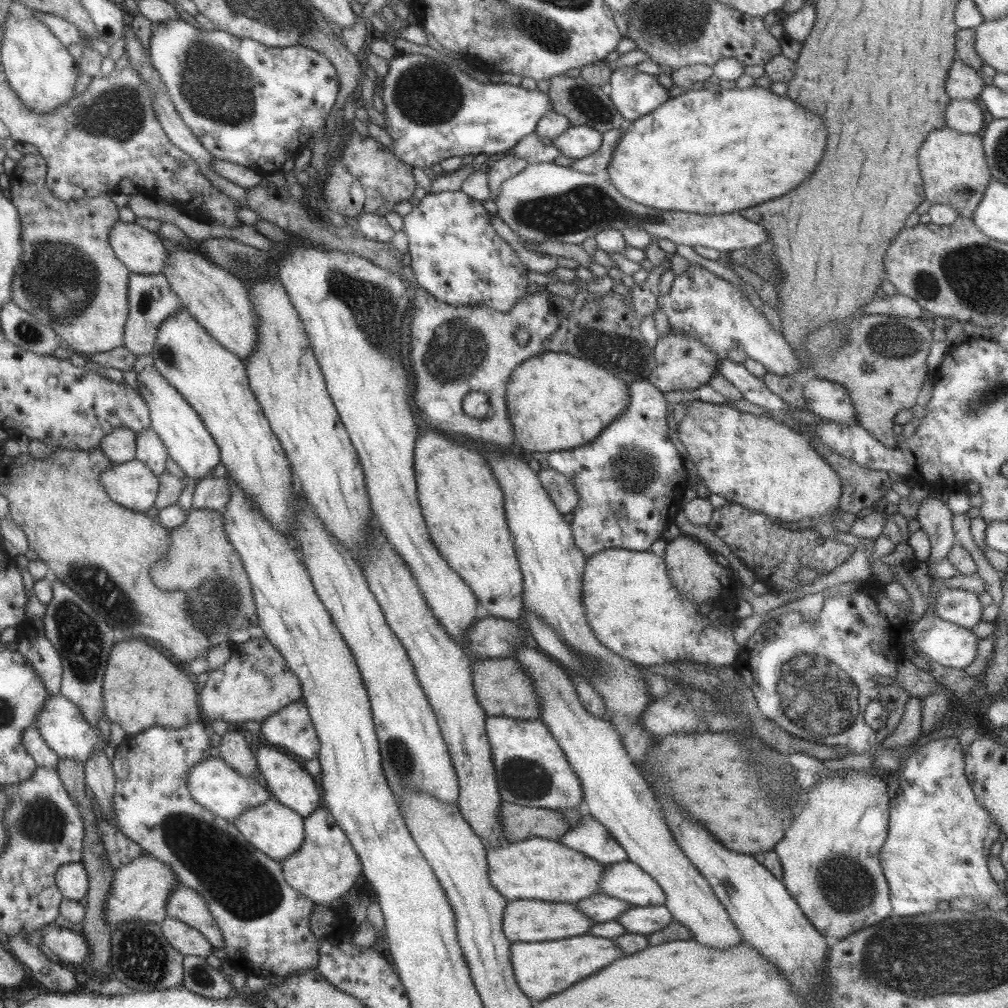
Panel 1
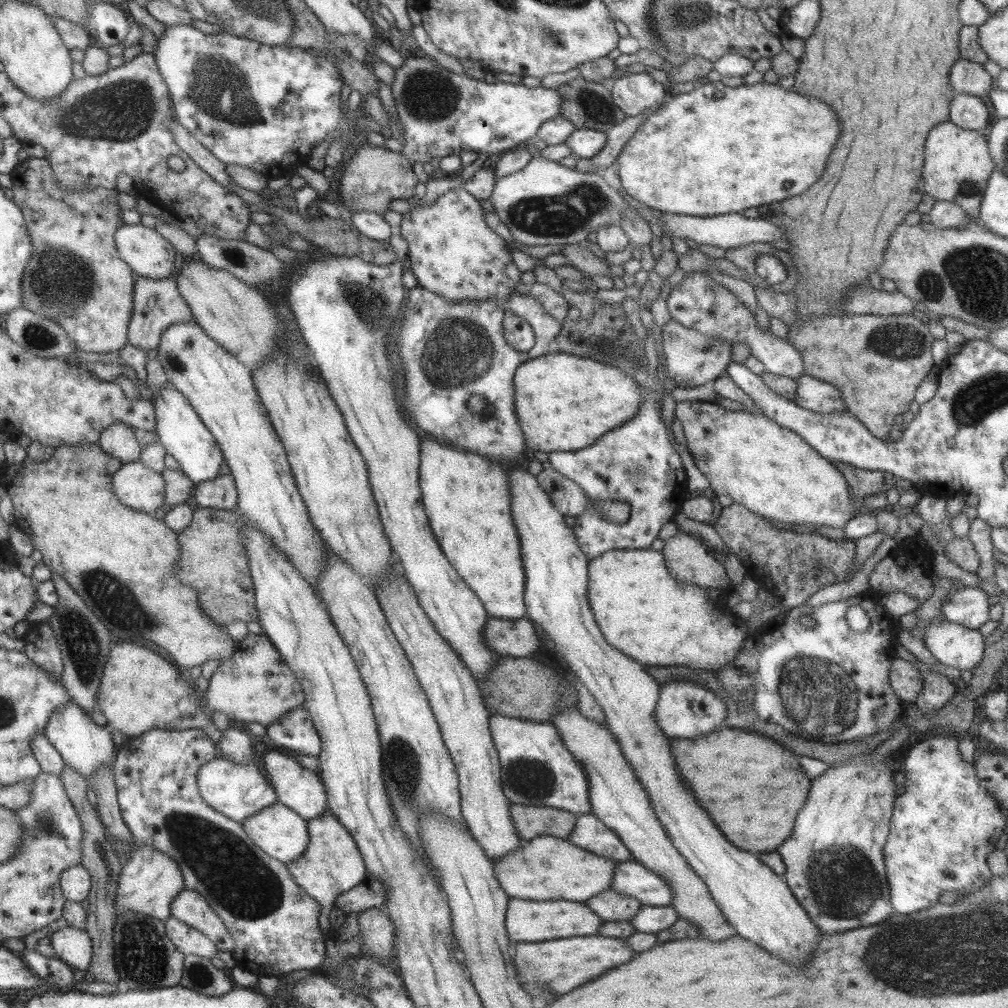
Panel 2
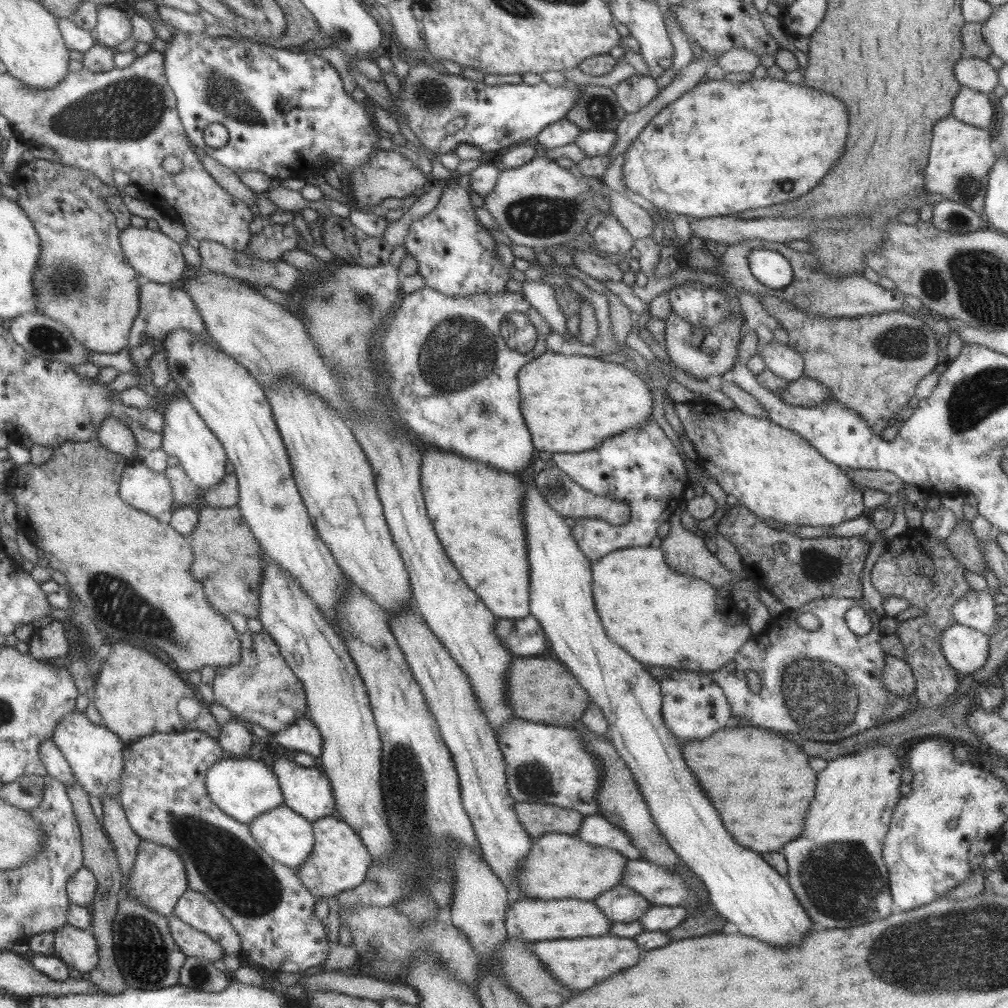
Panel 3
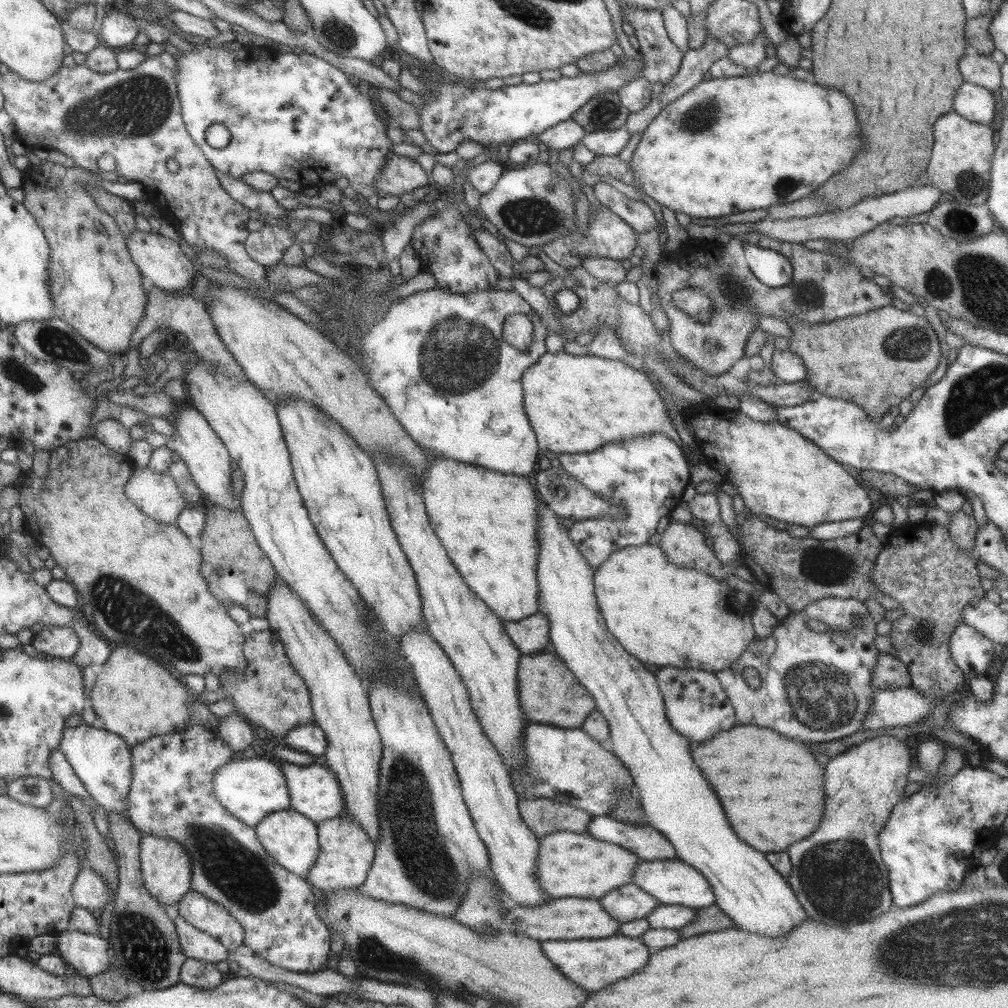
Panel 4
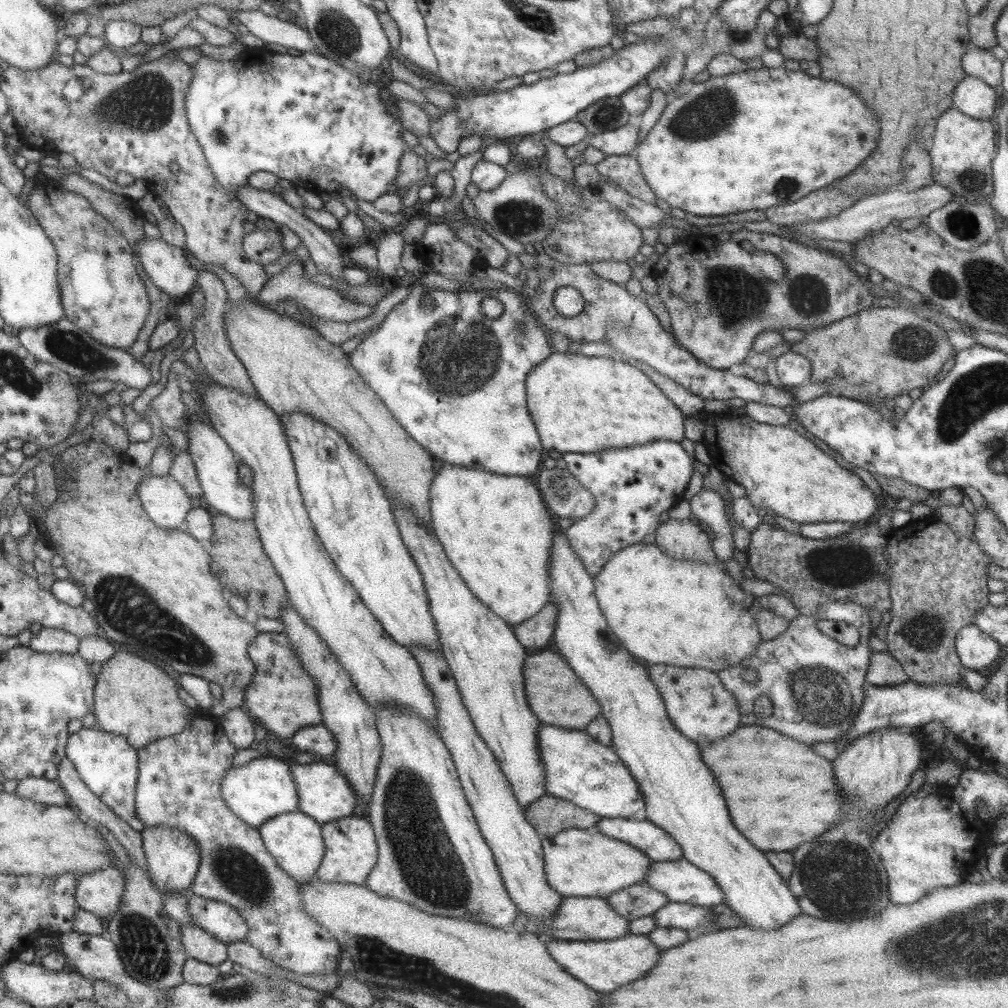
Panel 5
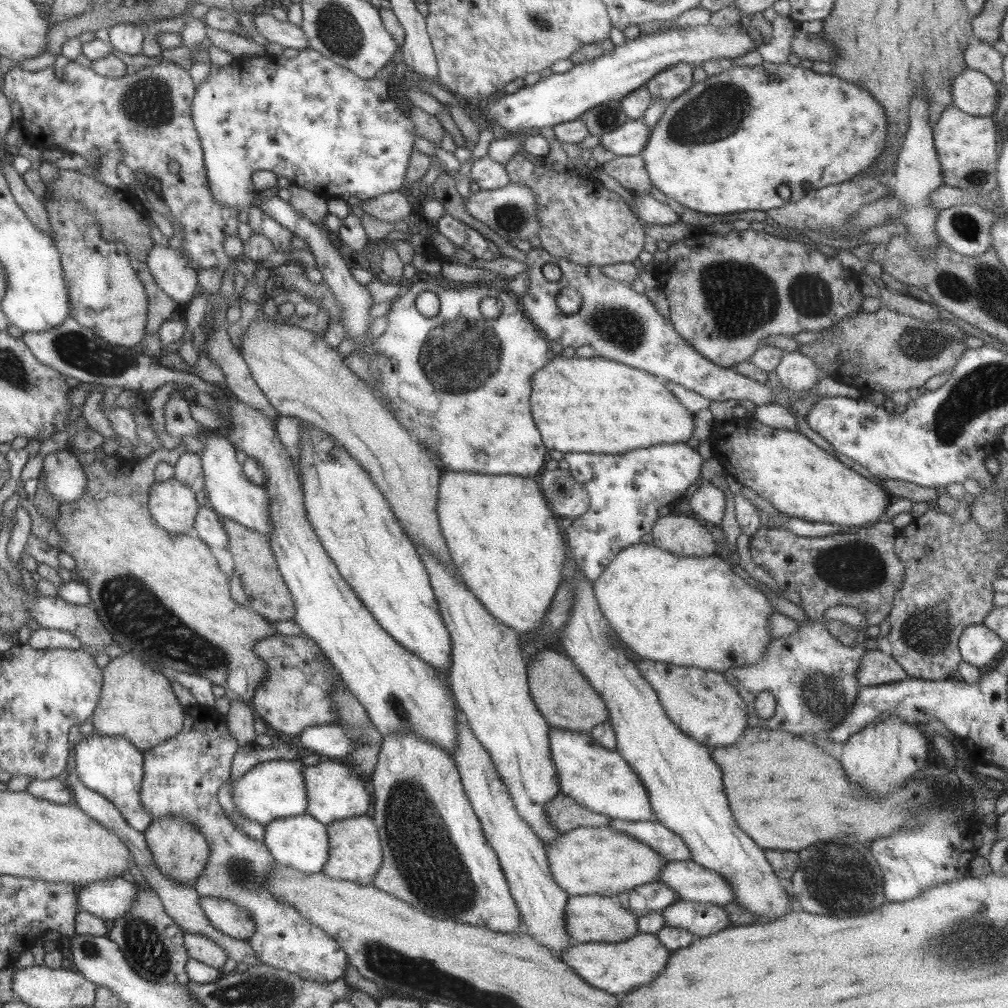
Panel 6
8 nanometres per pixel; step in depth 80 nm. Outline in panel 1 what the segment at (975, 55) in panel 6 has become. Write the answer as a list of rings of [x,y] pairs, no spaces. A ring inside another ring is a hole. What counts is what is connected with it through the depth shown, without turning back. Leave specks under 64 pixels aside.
[[[955,55],[945,80],[945,92],[950,100],[974,100],[983,86],[985,84],[977,70],[963,64]]]

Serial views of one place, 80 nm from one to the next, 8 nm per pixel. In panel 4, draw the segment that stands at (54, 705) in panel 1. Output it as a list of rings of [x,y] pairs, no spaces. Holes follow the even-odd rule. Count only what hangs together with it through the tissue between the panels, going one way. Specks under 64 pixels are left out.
[[[82,720],[78,726],[63,727],[58,749],[85,787],[85,791],[89,792],[89,797],[101,805],[106,814],[121,814],[129,820],[126,813],[127,794],[131,784],[131,753],[128,744],[117,734],[94,728]]]

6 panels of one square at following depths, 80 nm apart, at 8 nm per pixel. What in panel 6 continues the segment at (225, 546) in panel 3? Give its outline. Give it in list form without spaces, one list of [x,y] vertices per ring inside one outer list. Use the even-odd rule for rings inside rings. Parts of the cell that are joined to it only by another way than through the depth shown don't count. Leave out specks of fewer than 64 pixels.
[[[220,517],[220,521],[222,529],[226,531],[226,549],[233,561],[232,570],[239,574],[239,582],[248,598],[248,604],[256,614],[269,621],[292,619],[295,612],[294,604],[277,565],[275,565],[267,536],[225,517]]]

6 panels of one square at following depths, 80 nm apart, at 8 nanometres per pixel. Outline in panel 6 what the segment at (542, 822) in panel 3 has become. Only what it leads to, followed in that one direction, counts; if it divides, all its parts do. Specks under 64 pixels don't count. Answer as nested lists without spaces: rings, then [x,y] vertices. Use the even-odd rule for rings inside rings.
[[[559,793],[544,804],[547,821],[557,833],[569,832],[579,827],[594,828],[608,826],[611,820],[601,814],[577,804],[573,799]]]

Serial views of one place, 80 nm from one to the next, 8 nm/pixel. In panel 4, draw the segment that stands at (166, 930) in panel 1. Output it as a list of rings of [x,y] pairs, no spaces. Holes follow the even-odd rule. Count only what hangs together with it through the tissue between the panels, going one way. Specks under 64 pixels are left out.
[[[176,905],[167,906],[166,913],[174,924],[179,946],[186,958],[213,964],[229,958],[229,952],[218,940],[185,922],[185,919],[178,915]]]

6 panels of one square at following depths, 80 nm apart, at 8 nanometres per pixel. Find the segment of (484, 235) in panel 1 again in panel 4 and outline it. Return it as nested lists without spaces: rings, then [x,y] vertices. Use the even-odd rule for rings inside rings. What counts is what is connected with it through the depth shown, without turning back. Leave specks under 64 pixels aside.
[[[447,205],[440,211],[433,212],[430,218],[423,219],[415,225],[409,244],[416,252],[415,256],[421,262],[423,273],[431,274],[437,283],[437,289],[454,294],[464,294],[473,291],[492,289],[493,285],[501,278],[497,270],[493,268],[492,262],[477,244],[476,238],[472,235],[471,226],[465,222],[462,214],[455,205]]]

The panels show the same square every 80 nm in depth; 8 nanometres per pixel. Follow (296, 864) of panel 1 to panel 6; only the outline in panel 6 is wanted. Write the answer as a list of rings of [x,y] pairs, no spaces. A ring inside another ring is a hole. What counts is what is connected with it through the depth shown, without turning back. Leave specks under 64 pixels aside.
[[[366,815],[331,822],[331,824],[327,825],[326,836],[328,840],[328,857],[322,866],[321,872],[333,880],[345,880],[360,885],[371,885],[373,875],[381,864],[382,850],[378,836],[375,823],[373,823],[372,818]]]

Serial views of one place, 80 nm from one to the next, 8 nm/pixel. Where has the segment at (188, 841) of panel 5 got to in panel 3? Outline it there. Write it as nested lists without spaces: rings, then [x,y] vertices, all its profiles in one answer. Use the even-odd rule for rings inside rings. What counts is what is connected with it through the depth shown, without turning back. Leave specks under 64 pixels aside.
[[[145,840],[140,842],[136,854],[126,880],[127,895],[155,914],[167,918],[172,914],[175,902],[178,902],[185,890],[188,890],[185,869],[180,856],[169,848]]]

